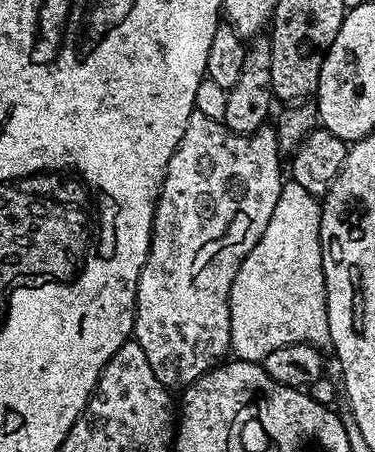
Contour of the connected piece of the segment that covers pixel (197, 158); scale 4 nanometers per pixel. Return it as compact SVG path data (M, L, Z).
M192 112L185 126L185 134L181 134L181 142L177 150L169 158L167 168L163 171L163 184L159 188L159 198L155 201L155 217L151 223L151 245L145 258L145 266L141 270L141 278L137 282L137 298L135 299L135 330L133 339L145 350L145 358L149 358L149 366L153 366L153 374L157 374L160 382L168 390L182 390L201 378L212 368L224 363L225 357L231 352L231 287L233 278L237 278L237 270L241 262L257 246L261 234L265 234L265 226L269 226L269 218L273 218L273 206L277 206L277 198L281 198L281 190L285 183L285 172L279 169L279 143L274 127L258 128L250 136L242 136L225 127L222 120L205 118L205 114Z

